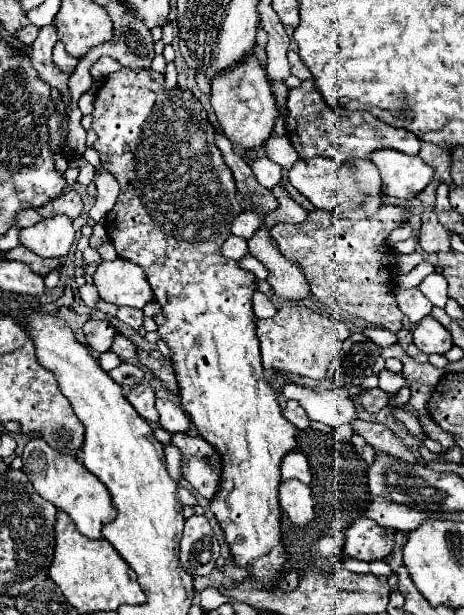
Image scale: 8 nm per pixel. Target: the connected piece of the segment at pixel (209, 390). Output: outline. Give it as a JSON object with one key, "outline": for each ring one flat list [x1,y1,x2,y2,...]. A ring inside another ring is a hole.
{"outline":[[121,68,115,74,109,74,99,90,97,90,97,98,95,98,95,110,91,114,93,118,93,130,97,132,97,142,93,144,93,148,99,152,103,168,115,176,115,180,121,186,121,194,113,206,113,210,105,216,105,228,109,232,109,238,117,250,117,254,125,260,131,260,135,264,139,264,145,274,147,280,153,288,153,294,157,298,157,302,161,304,161,314,155,316,155,322,159,324,159,336,161,340,167,342,167,346,171,348,171,360,173,360,173,368,177,374,177,384,179,384,179,396,181,396,181,406,187,410,187,414,191,416,191,422,197,428,197,434,203,436,207,442,211,442,213,446,217,446,217,450,221,450,221,456,225,458,225,482,221,482,221,494,217,494,217,498,211,502,211,512,217,516,225,538,231,546,231,554,237,562,237,566,247,566,249,574,257,578,259,586,273,586,279,580,279,572,283,570,283,562,285,562,285,552,281,546,281,532,279,532,279,518,281,518,281,506,279,506,279,498,277,498,277,488,281,482,281,458,295,450,295,426,291,422,287,422,281,414,281,408,277,404,277,392,271,388,271,384,265,380,265,370,261,366,261,352,259,352,259,336,257,336,257,326,255,326,255,314,253,314,253,292,255,292,255,276,241,268,239,262,235,260,227,260,221,254,221,246,223,242,231,236,231,224,233,220,241,214,241,204,237,200,237,188,235,188,235,180,231,170,227,168,227,164,221,158,221,150,215,146,215,130,213,124,209,120,209,114,205,112,203,104,191,94,191,92,181,92,181,96,173,96,171,92,179,92,179,88,175,90,167,90,165,88,165,76,155,72,155,70,131,70,131,68]]}

